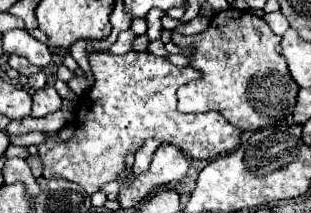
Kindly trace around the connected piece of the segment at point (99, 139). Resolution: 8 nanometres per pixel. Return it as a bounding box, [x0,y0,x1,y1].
[37,51,241,193]

